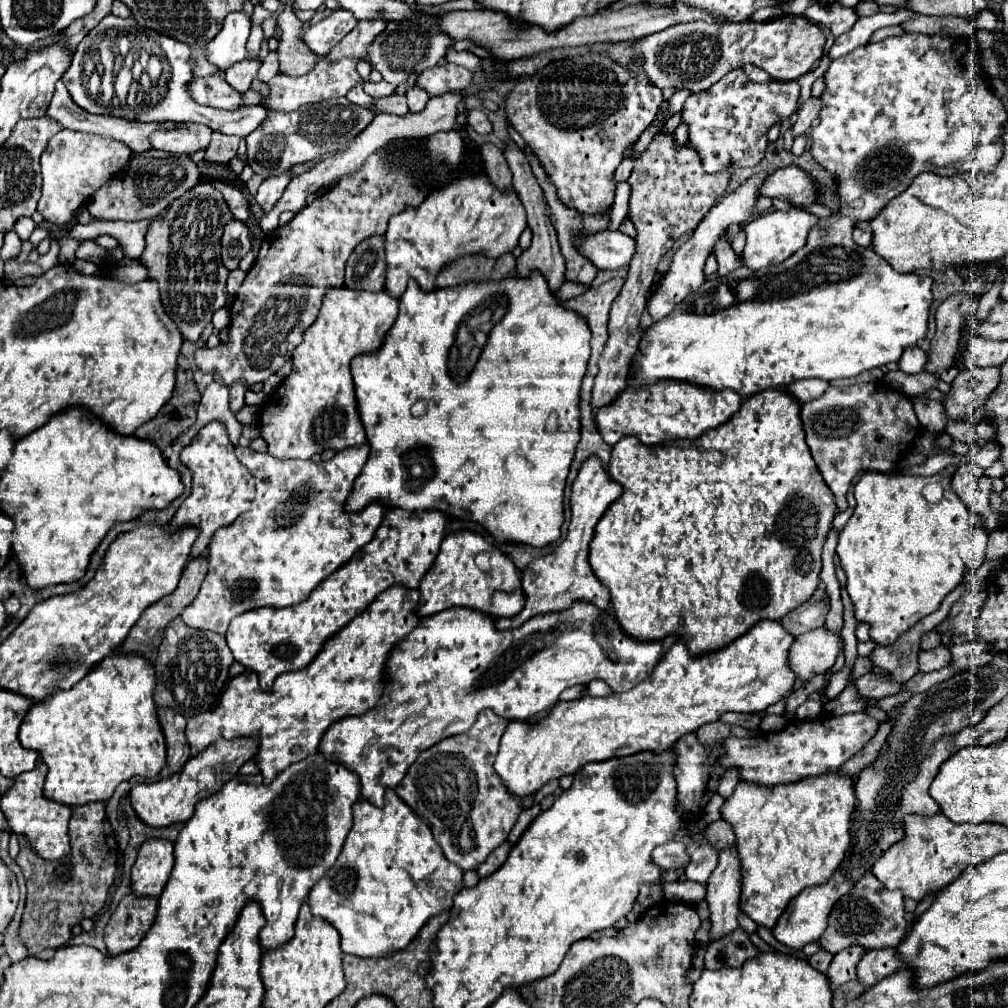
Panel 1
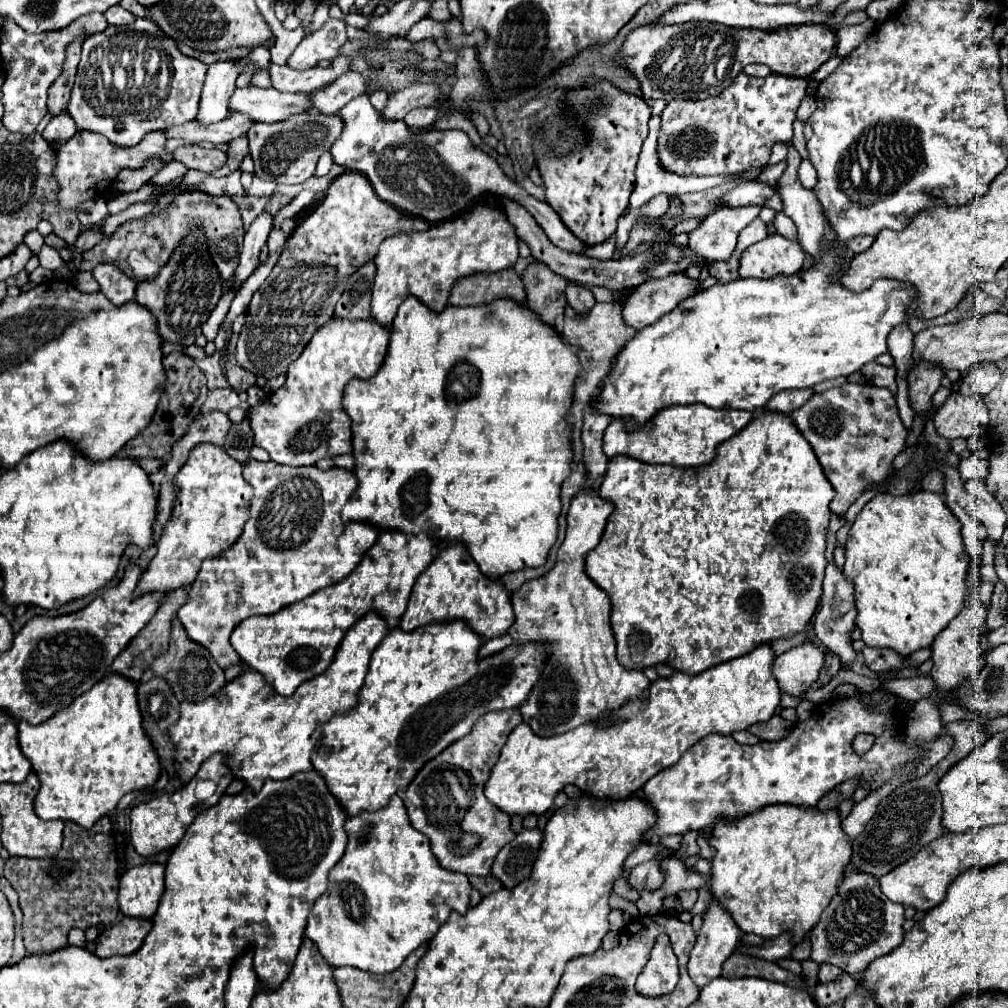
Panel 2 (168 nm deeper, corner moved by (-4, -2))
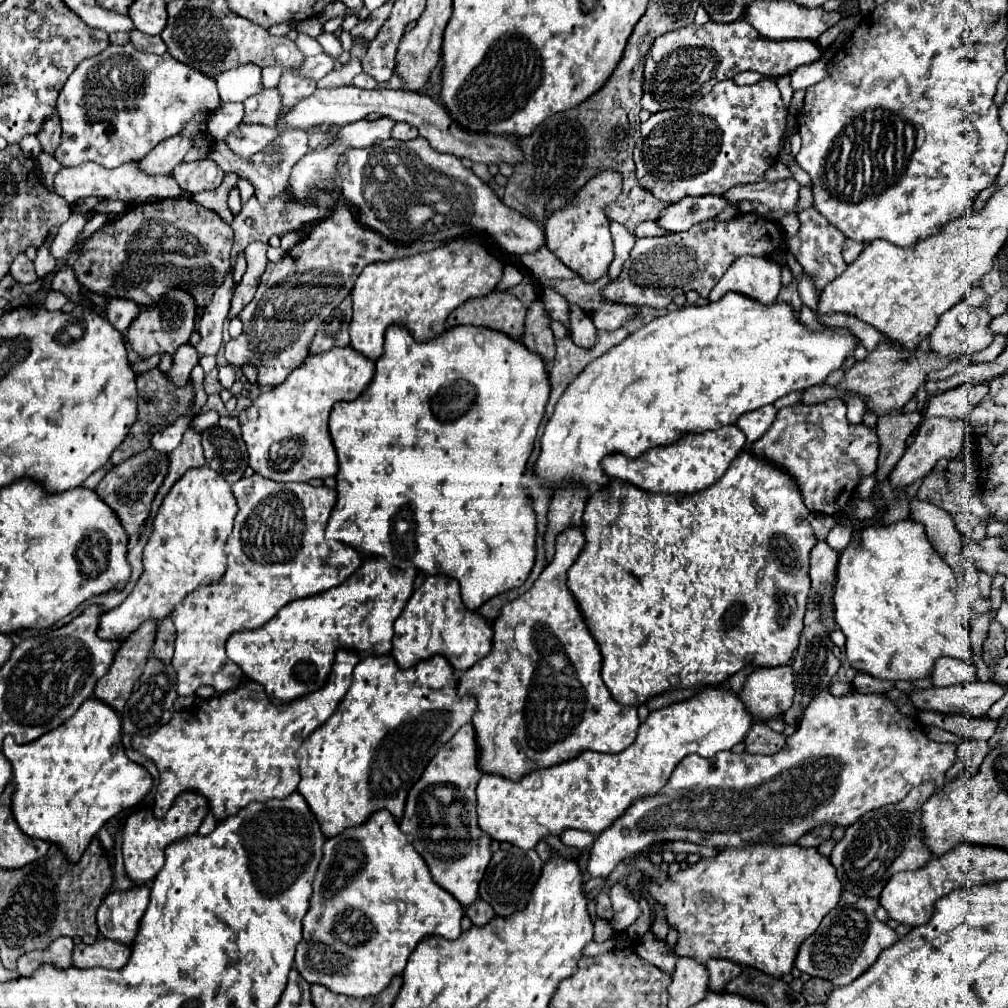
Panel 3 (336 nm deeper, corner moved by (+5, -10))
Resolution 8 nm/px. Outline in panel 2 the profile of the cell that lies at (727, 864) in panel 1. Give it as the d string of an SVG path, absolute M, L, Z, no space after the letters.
M713 898L713 902L709 904L709 908L703 916L703 928L697 936L697 944L695 944L691 958L689 958L689 964L687 964L689 976L693 978L695 984L699 984L699 988L721 974L721 966L731 956L731 952L739 946L737 944L739 938L741 938L741 930L737 928L733 916L723 908L723 904L719 904L717 898Z

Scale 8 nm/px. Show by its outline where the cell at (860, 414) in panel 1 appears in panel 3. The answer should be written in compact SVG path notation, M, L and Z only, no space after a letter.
M828 400L824 404L794 404L778 410L768 432L758 438L750 452L790 474L810 512L838 514L854 496L862 476L870 476L878 464L876 430L864 424L852 426L846 420L846 404Z

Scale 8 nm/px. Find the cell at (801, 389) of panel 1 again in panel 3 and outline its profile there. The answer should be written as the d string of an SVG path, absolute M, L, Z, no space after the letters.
M768 404L768 408L758 408L756 412L746 412L744 416L740 416L740 420L736 422L736 426L746 434L748 442L756 442L756 438L760 438L768 426L772 424L772 420L776 418L776 408L772 404Z

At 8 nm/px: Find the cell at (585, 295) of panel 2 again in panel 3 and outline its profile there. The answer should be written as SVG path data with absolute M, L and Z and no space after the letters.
M572 304L570 310L570 324L572 324L572 342L582 348L592 348L596 344L596 328L592 328L592 320L588 320L588 314Z

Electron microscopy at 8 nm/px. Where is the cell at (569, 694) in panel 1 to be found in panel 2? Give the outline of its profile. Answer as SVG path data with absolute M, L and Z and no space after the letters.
M581 490L573 496L565 542L559 546L557 564L541 578L525 582L511 594L515 624L507 634L485 640L481 656L485 652L499 652L515 642L549 640L553 656L541 684L533 688L525 708L521 708L523 722L541 736L557 736L573 730L589 720L603 720L607 710L621 706L627 700L643 696L649 680L643 672L627 670L615 658L615 638L611 632L611 600L585 572L585 556L599 544L605 522L613 512L613 504L599 496L599 490Z

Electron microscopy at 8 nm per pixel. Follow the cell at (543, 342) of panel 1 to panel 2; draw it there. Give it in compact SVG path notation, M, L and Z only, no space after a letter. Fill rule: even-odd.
M409 296L401 306L399 306L399 312L391 324L391 340L389 340L389 350L387 350L387 356L385 356L385 362L383 366L379 368L379 372L367 380L359 380L359 378L353 378L349 380L349 384L345 386L345 398L343 398L343 406L345 406L345 412L349 414L349 418L353 420L353 456L355 456L355 474L357 474L357 480L359 480L359 488L357 492L353 494L353 498L345 504L345 508L341 510L341 518L343 522L367 522L367 524L373 524L377 528L397 528L405 534L417 534L417 532L427 532L431 534L435 540L439 538L447 538L447 540L459 540L459 542L465 542L465 546L469 548L469 554L473 556L473 560L477 560L479 568L487 574L487 576L503 576L505 572L515 572L515 570L521 570L525 566L541 566L545 564L547 560L547 554L551 550L551 546L557 542L557 532L559 532L559 524L557 524L557 518L561 514L561 500L559 500L559 492L561 492L561 484L565 482L565 476L571 474L571 466L573 466L573 448L571 448L571 432L573 428L569 428L569 420L565 418L569 414L569 408L573 404L573 384L577 380L581 372L581 364L577 360L577 348L573 348L571 344L565 344L565 340L561 340L561 334L545 324L543 320L539 320L537 314L533 314L533 310L529 310L529 306L513 300L513 298L495 298L491 300L489 304L477 304L477 306L451 306L441 310L441 312L433 312L429 310L419 298L415 296ZM459 362L467 362L471 366L457 366Z

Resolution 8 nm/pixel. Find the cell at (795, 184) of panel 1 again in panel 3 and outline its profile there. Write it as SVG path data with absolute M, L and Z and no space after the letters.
M700 196L700 198L688 198L678 200L676 204L670 204L656 224L668 232L682 232L692 228L698 222L704 222L712 216L718 216L726 208L726 200L722 196Z

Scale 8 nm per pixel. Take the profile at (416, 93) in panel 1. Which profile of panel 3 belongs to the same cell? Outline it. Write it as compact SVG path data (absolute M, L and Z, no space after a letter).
M396 122L394 128L392 128L392 138L396 138L396 140L414 140L414 138L418 138L418 132L410 124Z

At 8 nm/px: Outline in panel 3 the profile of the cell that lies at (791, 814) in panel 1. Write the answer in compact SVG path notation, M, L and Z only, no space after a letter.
M756 844L726 848L714 858L702 858L698 864L668 876L664 884L648 882L644 892L662 906L668 926L678 932L674 952L680 958L690 956L700 964L710 958L724 958L780 978L794 968L802 942L816 932L824 916L840 902L842 884L836 878L836 870L830 860L820 856L816 848L800 848L796 844L780 848Z

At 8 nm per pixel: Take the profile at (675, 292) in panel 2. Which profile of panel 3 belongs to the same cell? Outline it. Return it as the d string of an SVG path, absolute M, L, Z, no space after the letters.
M602 304L594 312L590 312L590 320L598 330L616 330L630 320L638 308L624 308L622 304Z

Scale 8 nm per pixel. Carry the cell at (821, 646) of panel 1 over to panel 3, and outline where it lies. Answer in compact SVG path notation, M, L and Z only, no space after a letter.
M790 666L778 668L758 668L748 678L740 690L740 700L744 708L754 716L754 720L770 720L782 716L792 706L794 696L794 676Z

